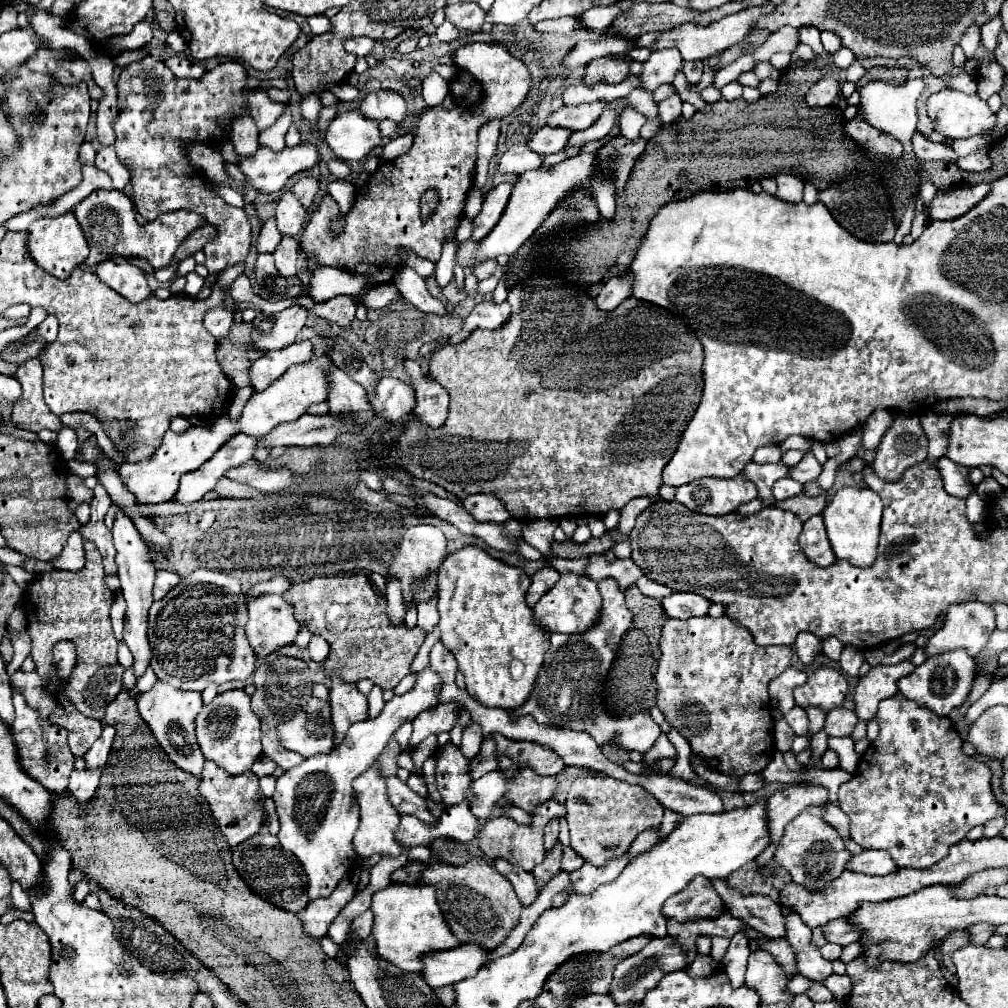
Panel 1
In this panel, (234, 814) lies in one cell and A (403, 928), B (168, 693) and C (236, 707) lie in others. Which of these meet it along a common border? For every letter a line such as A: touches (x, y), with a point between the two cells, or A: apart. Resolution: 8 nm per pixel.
A: apart
B: touches (203, 769)
C: touches (229, 772)

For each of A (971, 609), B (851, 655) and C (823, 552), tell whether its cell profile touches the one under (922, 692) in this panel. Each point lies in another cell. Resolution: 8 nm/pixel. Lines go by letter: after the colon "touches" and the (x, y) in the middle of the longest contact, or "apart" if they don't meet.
A: touches (954, 649)
B: apart
C: apart

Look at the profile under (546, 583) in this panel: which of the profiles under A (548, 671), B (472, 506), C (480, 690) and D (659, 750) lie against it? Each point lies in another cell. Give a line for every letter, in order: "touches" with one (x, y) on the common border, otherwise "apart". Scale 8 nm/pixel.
A: apart
B: apart
C: touches (526, 593)
D: apart

